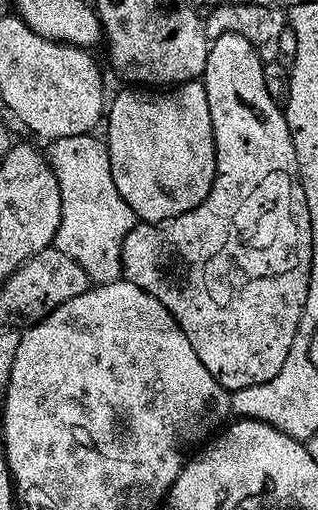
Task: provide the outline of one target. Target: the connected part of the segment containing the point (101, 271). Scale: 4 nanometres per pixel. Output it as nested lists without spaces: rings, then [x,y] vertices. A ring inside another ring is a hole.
[[[87,135],[49,142],[50,165],[62,196],[62,222],[53,248],[76,259],[94,285],[111,285],[123,280],[122,248],[134,230],[136,218],[116,185],[107,142],[96,138]]]

